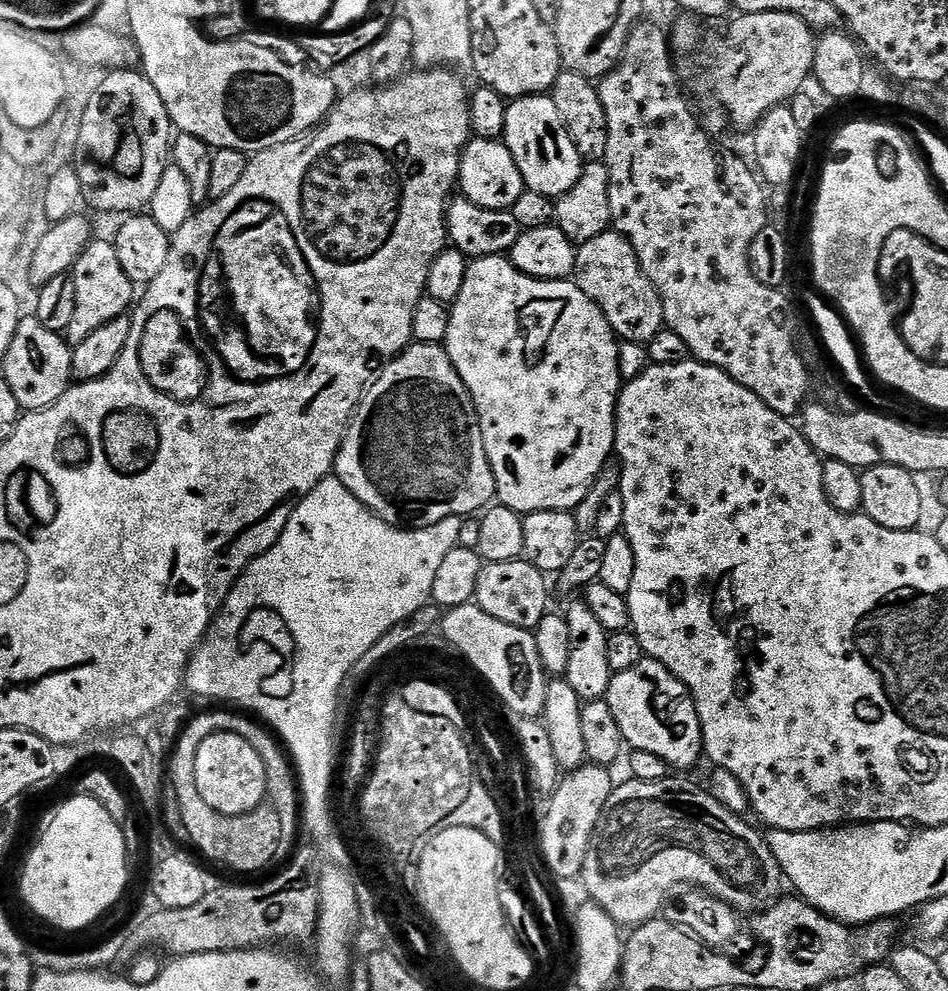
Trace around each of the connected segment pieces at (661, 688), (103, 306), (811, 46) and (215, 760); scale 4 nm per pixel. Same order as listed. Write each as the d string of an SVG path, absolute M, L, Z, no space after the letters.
M645 658L630 666L630 670L615 673L606 699L629 749L658 754L672 770L692 768L702 760L702 730L694 698L661 660Z
M92 239L82 250L70 275L74 282L74 314L66 339L69 345L75 346L90 338L90 334L94 334L98 326L106 326L114 318L125 315L133 307L134 285L130 278L126 278L126 270L122 270L122 262L118 262L116 246L111 239Z
M684 14L675 21L670 47L677 61L689 60L704 71L704 80L719 107L740 130L751 130L767 112L787 105L813 75L817 37L794 14L737 15L724 36L708 36L697 17Z
M216 732L198 747L195 781L198 794L202 794L204 801L227 816L244 816L253 812L265 803L268 795L266 766L258 750L254 750L246 738L229 732Z

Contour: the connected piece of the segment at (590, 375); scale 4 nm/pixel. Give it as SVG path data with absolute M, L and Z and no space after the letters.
M507 255L478 256L469 263L466 278L462 281L462 290L458 298L450 304L450 326L443 342L454 370L462 378L476 408L476 417L482 430L482 442L486 446L486 458L496 483L496 500L505 504L510 510L527 514L538 510L558 510L567 512L575 510L578 502L590 494L598 470L613 455L616 447L616 400L620 397L622 379L620 380L620 348L618 337L612 331L610 322L602 310L571 279L539 280L527 276L512 265Z

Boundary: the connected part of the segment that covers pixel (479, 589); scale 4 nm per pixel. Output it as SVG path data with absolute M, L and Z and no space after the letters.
M523 558L510 562L487 562L478 574L474 603L482 610L486 610L490 618L498 618L498 622L535 630L542 622L542 618L550 612L550 584L544 580L547 580L545 573L539 572L531 562Z

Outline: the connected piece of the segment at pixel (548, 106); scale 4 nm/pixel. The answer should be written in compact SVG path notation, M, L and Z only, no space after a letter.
M551 95L519 96L511 101L502 139L510 154L514 154L518 170L522 170L525 188L555 198L578 182L582 161L578 150L574 150L574 142L570 142L570 134L566 134L566 126Z

